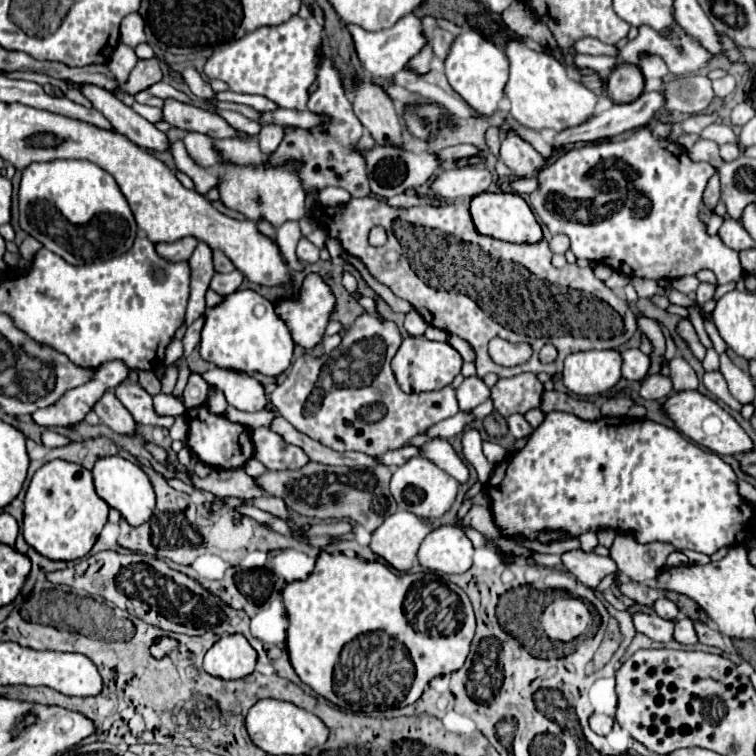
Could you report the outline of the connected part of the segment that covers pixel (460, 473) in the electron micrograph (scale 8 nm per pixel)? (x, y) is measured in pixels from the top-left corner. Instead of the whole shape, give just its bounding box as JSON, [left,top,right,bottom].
[419,438,469,482]

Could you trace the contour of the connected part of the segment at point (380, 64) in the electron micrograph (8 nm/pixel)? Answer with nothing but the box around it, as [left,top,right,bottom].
[347,14,425,78]

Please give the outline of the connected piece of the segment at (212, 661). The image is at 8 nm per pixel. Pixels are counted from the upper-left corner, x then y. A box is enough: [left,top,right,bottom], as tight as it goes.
[203,634,257,680]

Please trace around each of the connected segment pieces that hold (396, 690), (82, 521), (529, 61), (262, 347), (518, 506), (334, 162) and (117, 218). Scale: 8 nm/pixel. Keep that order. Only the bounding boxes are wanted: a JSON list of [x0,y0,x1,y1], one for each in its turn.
[[283,550,475,714],[23,460,109,560],[503,38,597,130],[201,290,293,376],[483,412,755,556],[269,58,371,198],[17,160,137,266]]

